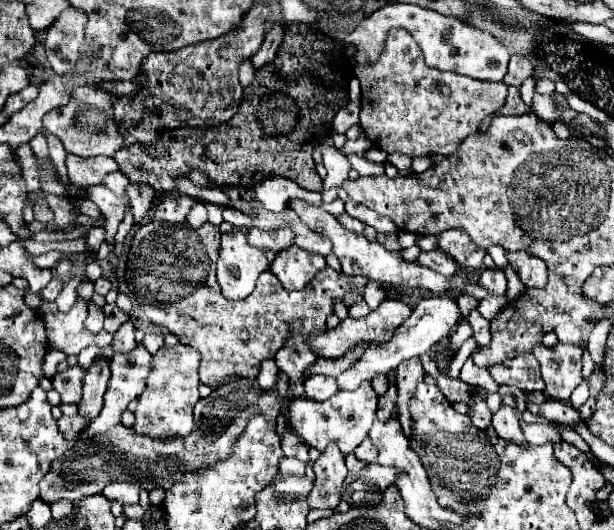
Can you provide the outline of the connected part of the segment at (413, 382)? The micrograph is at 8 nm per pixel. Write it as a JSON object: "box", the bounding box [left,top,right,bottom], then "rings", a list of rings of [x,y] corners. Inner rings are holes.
{"box":[398,359,424,435],"rings":[[[410,359],[406,363],[400,363],[398,367],[398,421],[404,427],[404,433],[410,435],[412,429],[412,421],[410,421],[410,413],[408,413],[408,401],[414,397],[414,389],[416,385],[422,381],[424,369],[420,365],[420,359]]]}

